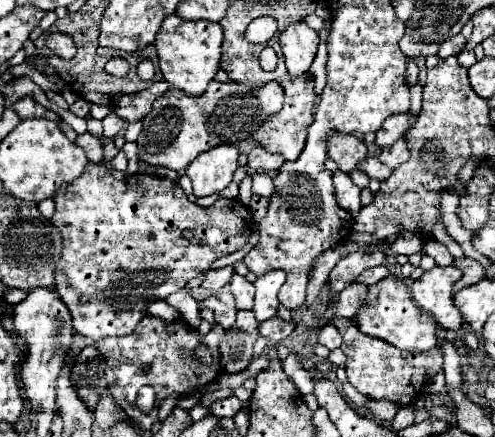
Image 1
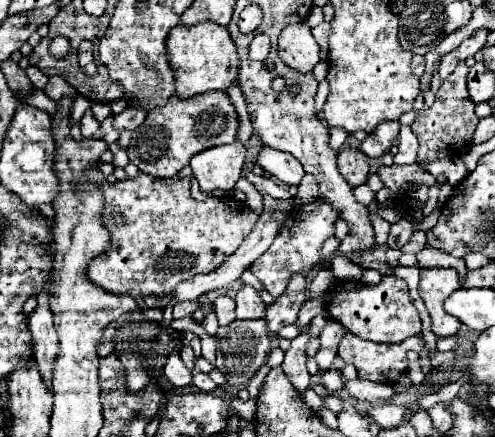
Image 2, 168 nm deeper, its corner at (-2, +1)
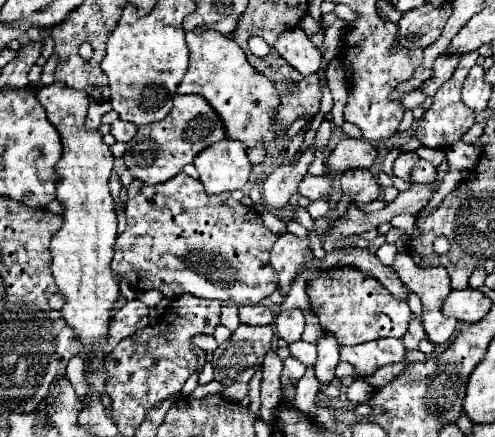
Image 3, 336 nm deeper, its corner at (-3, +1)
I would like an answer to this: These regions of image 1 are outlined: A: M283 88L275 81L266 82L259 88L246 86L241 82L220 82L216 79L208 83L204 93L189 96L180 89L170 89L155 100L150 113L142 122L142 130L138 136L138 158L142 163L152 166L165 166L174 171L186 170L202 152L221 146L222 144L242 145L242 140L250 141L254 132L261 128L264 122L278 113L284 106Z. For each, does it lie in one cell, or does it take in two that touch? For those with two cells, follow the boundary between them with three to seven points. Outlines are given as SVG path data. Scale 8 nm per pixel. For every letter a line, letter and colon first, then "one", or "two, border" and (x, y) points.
A: one

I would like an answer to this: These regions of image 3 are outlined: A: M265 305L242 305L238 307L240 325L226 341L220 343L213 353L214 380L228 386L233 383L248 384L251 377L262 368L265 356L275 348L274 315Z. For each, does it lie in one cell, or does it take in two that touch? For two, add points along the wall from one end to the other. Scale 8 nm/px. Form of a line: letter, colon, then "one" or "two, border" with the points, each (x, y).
A: two, border (240, 323), (256, 324), (272, 325)

